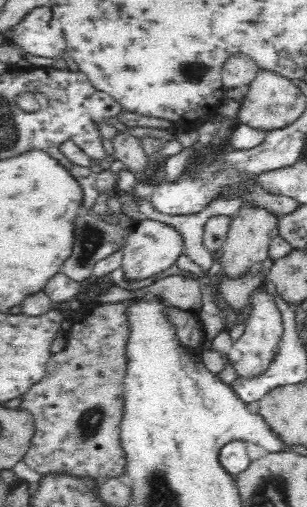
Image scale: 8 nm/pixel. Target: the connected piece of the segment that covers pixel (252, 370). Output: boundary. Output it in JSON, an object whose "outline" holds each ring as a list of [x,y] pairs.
{"outline":[[[263,282],[250,292],[245,330],[240,338],[234,341],[227,336],[225,330],[222,330],[210,343],[212,350],[228,357],[236,373],[242,377],[258,375],[270,365],[270,362],[274,359],[274,349],[276,349],[276,345],[278,345],[278,341],[283,334],[282,319],[278,305],[276,305],[276,299],[264,287]]]}

